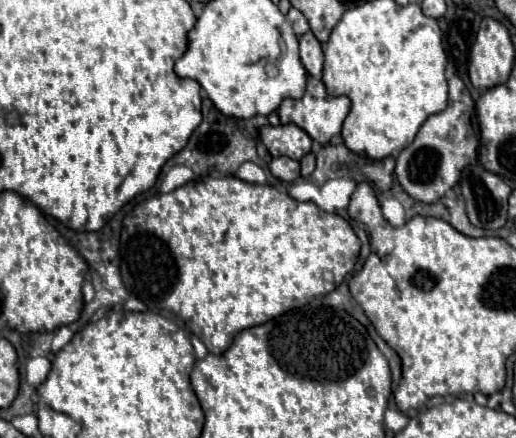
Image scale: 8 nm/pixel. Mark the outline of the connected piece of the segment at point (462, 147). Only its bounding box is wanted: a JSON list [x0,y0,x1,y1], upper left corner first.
[395,75,477,203]

